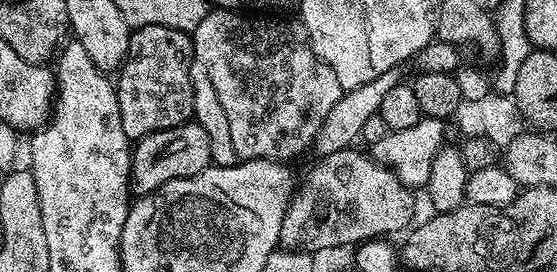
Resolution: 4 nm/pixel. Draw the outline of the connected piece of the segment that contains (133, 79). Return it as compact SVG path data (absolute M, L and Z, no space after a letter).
M146 25L145 27L135 28L129 37L129 51L126 53L124 62L118 70L118 76L120 76L120 80L117 78L114 83L116 96L118 97L118 109L122 117L122 129L130 141L145 139L146 136L155 131L165 131L171 127L180 127L183 123L187 123L193 118L196 102L194 101L194 89L192 88L192 37L189 32L170 29L166 25Z

